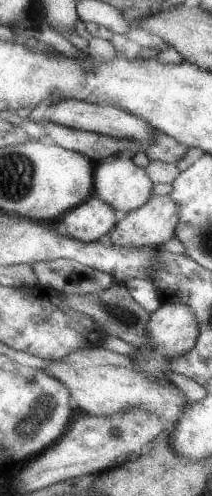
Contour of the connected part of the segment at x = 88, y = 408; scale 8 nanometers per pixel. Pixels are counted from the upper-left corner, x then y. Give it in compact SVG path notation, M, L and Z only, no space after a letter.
M61 359L51 360L51 363L42 369L49 377L57 379L67 388L67 393L77 403L77 410L83 414L92 416L111 416L123 409L135 407L145 409L170 427L177 423L181 417L185 405L189 402L183 397L183 393L170 381L157 383L151 377L145 377L139 371L121 366L101 365L101 367L89 367L87 369L74 369L61 362Z

